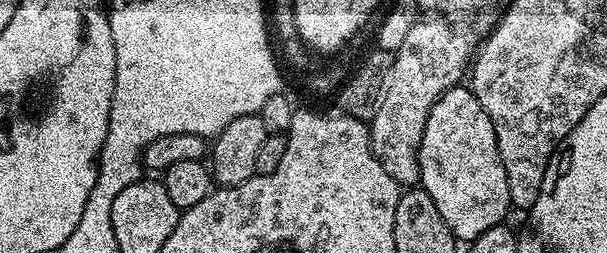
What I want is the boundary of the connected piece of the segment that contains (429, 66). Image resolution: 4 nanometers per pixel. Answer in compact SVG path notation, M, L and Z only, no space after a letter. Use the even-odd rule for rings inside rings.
M422 17L412 25L400 49L393 52L394 64L388 69L388 77L384 77L378 107L368 123L376 161L400 185L419 182L418 146L424 137L428 113L432 113L432 105L443 93L463 82L476 51L472 36L454 35L442 19L445 18Z

